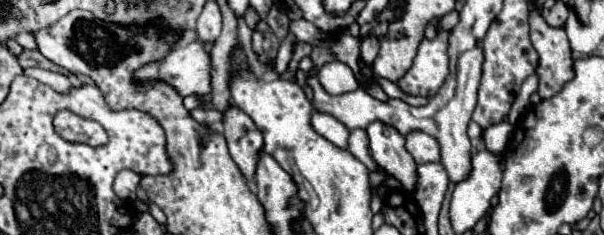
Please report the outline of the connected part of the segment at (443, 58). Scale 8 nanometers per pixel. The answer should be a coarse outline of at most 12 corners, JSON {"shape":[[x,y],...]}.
{"shape":[[449,31],[417,47],[397,81],[405,95],[433,97],[449,75]]}

